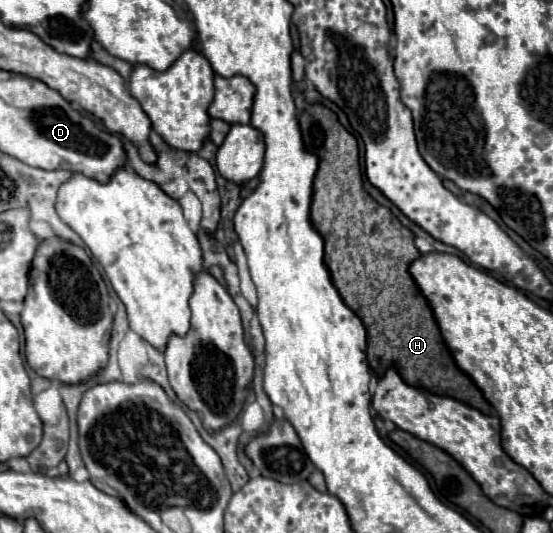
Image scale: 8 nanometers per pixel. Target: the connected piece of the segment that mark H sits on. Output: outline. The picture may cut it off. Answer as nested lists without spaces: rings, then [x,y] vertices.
[[[310,104],[306,112],[300,114],[300,128],[306,150],[318,154],[320,158],[318,174],[314,178],[312,222],[324,236],[324,258],[334,286],[338,288],[346,306],[352,308],[366,326],[366,354],[370,368],[376,372],[376,376],[382,376],[390,366],[396,366],[408,384],[462,400],[484,414],[492,414],[492,406],[476,388],[472,378],[456,366],[448,346],[440,336],[440,328],[434,320],[428,300],[408,272],[410,262],[420,258],[420,252],[414,246],[412,230],[402,226],[386,206],[380,206],[364,190],[358,160],[358,140],[324,104]]]

